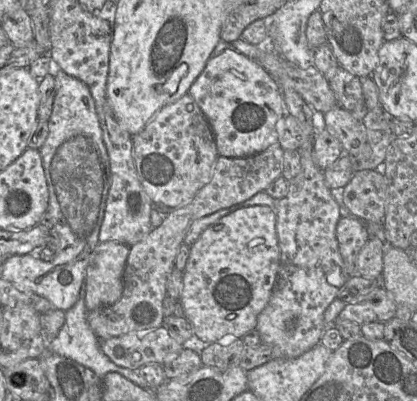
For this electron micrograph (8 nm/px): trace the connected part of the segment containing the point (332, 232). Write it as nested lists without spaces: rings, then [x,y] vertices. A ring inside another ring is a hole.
[[[308,140],[298,150],[301,171],[289,181],[287,195],[276,205],[280,268],[271,297],[259,314],[256,326],[261,341],[272,347],[274,359],[297,358],[320,344],[326,329],[325,310],[340,290],[329,283],[328,276],[335,268],[345,267],[336,238],[340,205],[325,182],[324,171],[313,160],[313,143],[314,140]]]

